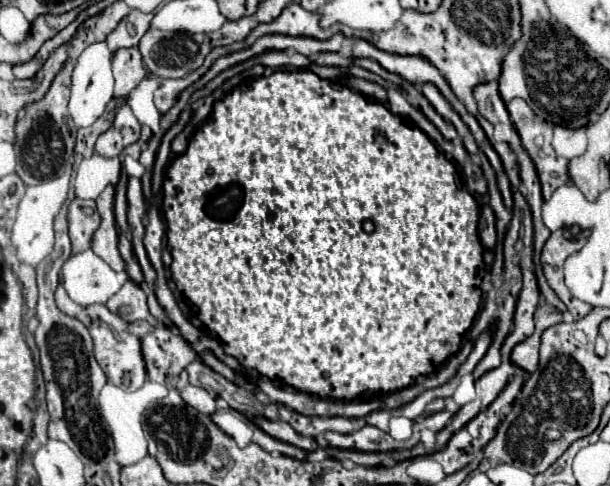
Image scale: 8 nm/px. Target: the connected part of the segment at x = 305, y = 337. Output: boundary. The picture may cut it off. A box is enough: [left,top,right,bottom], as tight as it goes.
[162,71,486,401]

